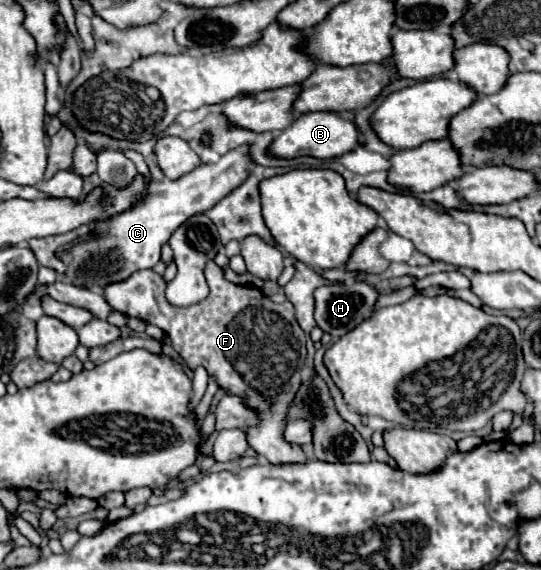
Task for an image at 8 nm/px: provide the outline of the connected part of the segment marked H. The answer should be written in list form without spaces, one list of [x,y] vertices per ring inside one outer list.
[[[336,283],[318,287],[314,297],[316,323],[338,339],[372,315],[378,293],[368,283]]]

